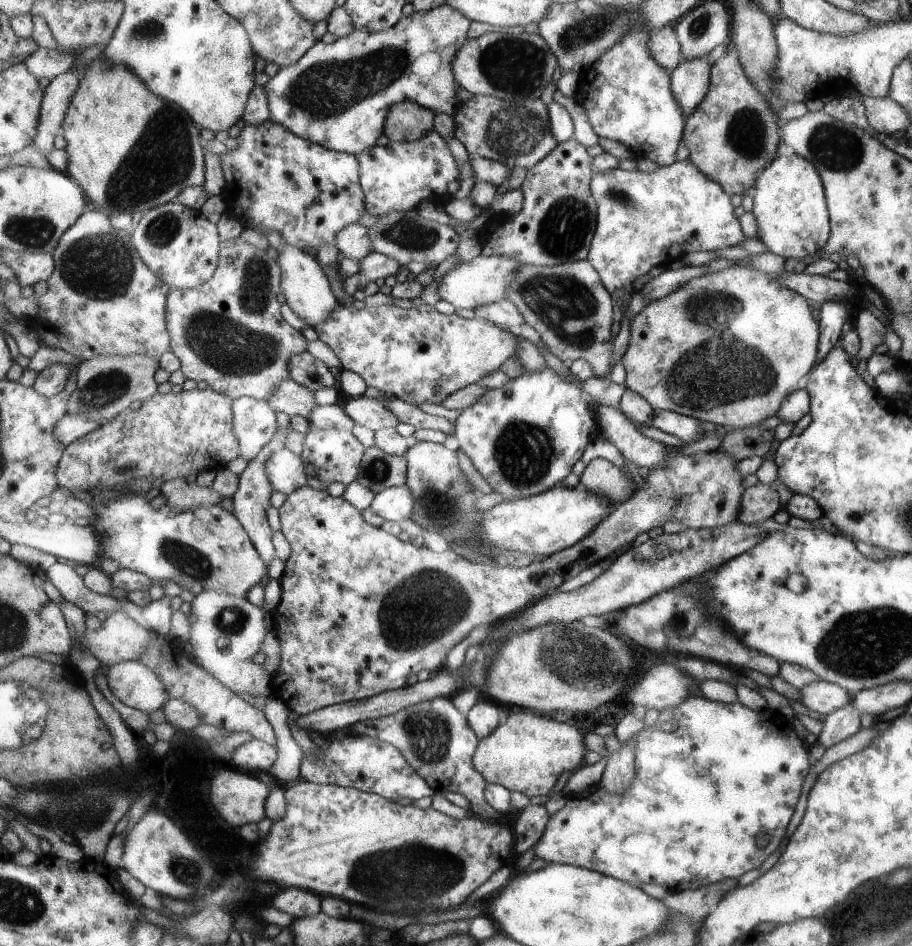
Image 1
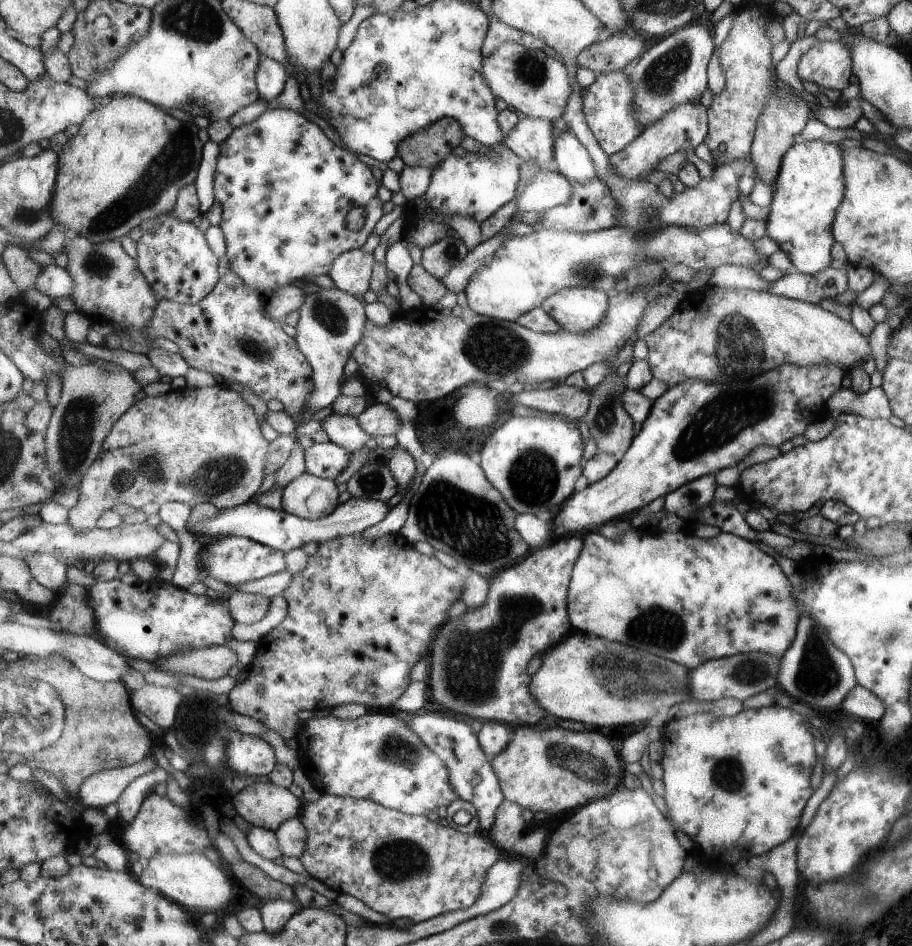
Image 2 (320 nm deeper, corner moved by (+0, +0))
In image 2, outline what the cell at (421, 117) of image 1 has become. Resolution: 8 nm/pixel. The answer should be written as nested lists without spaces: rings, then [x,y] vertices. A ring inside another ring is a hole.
[[[445,117],[407,137],[399,145],[399,156],[407,167],[433,170],[449,155],[460,151],[465,136],[458,120]]]

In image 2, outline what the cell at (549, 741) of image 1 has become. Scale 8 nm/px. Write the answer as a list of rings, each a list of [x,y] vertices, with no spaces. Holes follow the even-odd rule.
[[[523,725],[516,729],[509,746],[492,760],[504,797],[531,812],[544,812],[547,822],[577,811],[591,801],[611,796],[623,784],[626,772],[617,742],[611,742],[597,731],[573,731],[563,728],[539,730],[537,725]]]

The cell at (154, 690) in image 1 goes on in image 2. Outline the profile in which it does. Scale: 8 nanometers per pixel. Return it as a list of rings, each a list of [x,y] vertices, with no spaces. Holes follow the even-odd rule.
[[[147,681],[131,694],[132,704],[137,712],[146,715],[165,730],[175,724],[184,696],[174,687],[158,687],[155,681]]]

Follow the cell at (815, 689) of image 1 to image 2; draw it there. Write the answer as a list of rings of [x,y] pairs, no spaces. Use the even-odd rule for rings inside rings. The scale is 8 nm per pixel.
[[[855,685],[843,699],[839,708],[845,710],[849,716],[857,716],[861,720],[875,722],[883,716],[884,706],[881,700],[870,690]]]

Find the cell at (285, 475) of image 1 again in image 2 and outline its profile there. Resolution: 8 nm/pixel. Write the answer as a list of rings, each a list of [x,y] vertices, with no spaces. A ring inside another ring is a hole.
[[[309,472],[298,476],[293,482],[285,486],[285,488],[282,500],[283,510],[304,519],[314,521],[321,517],[329,516],[340,505],[340,502],[337,502],[337,498],[339,498],[337,484],[331,479],[322,479]]]

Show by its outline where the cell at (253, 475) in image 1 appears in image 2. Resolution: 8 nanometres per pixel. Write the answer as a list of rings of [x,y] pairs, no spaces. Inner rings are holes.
[[[337,288],[321,289],[319,293],[308,295],[299,312],[296,339],[314,368],[315,386],[307,408],[302,413],[304,419],[309,420],[317,410],[332,406],[342,393],[346,379],[345,364],[352,358],[355,347],[362,341],[368,320],[365,302]]]

